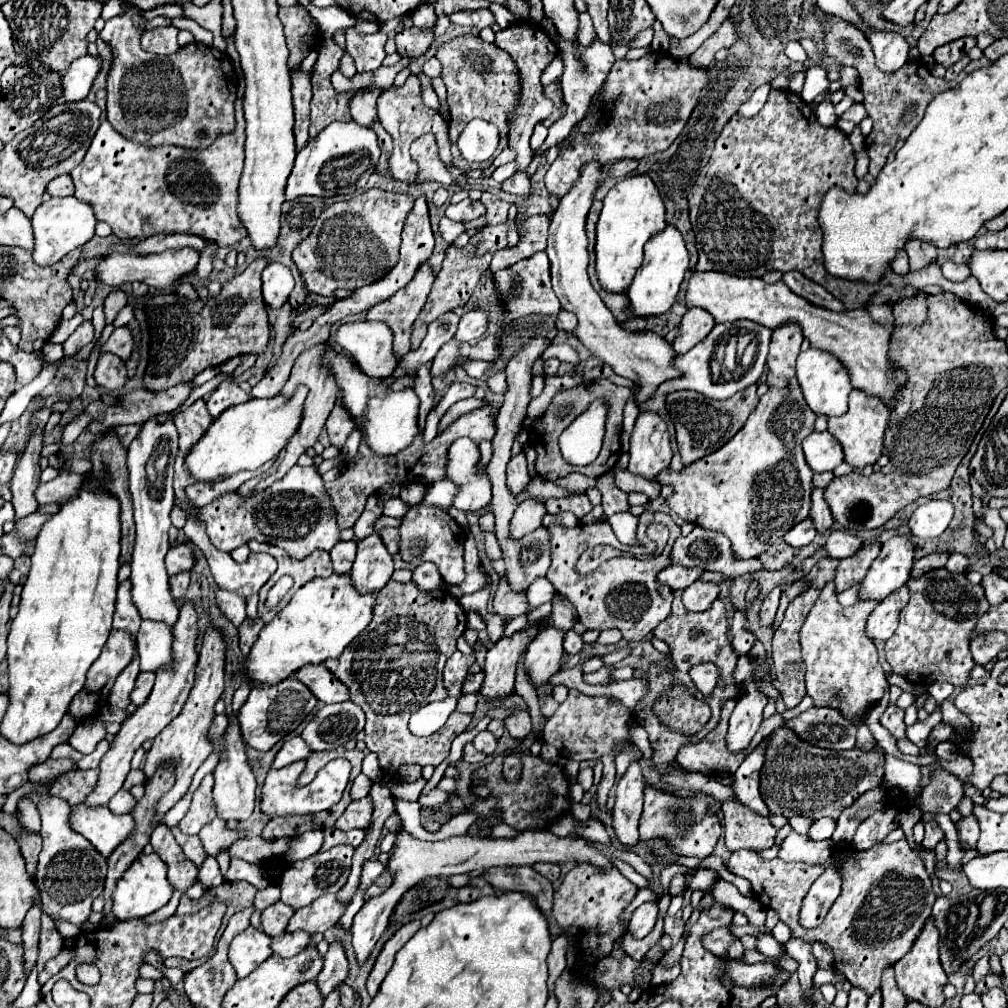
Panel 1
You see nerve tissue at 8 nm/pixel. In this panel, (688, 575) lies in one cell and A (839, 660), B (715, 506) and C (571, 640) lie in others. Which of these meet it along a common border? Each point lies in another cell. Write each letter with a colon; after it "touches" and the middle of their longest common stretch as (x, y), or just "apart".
A: apart
B: apart
C: apart

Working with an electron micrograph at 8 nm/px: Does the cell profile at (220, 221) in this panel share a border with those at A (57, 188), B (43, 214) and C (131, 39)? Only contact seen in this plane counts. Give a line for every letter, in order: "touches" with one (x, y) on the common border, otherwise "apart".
A: touches (72, 184)
B: touches (90, 203)
C: touches (172, 144)

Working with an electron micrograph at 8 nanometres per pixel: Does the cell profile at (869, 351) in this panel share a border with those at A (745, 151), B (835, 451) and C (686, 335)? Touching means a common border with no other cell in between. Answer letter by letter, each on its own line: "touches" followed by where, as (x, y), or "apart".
A: touches (729, 273)
B: apart
C: touches (705, 310)

